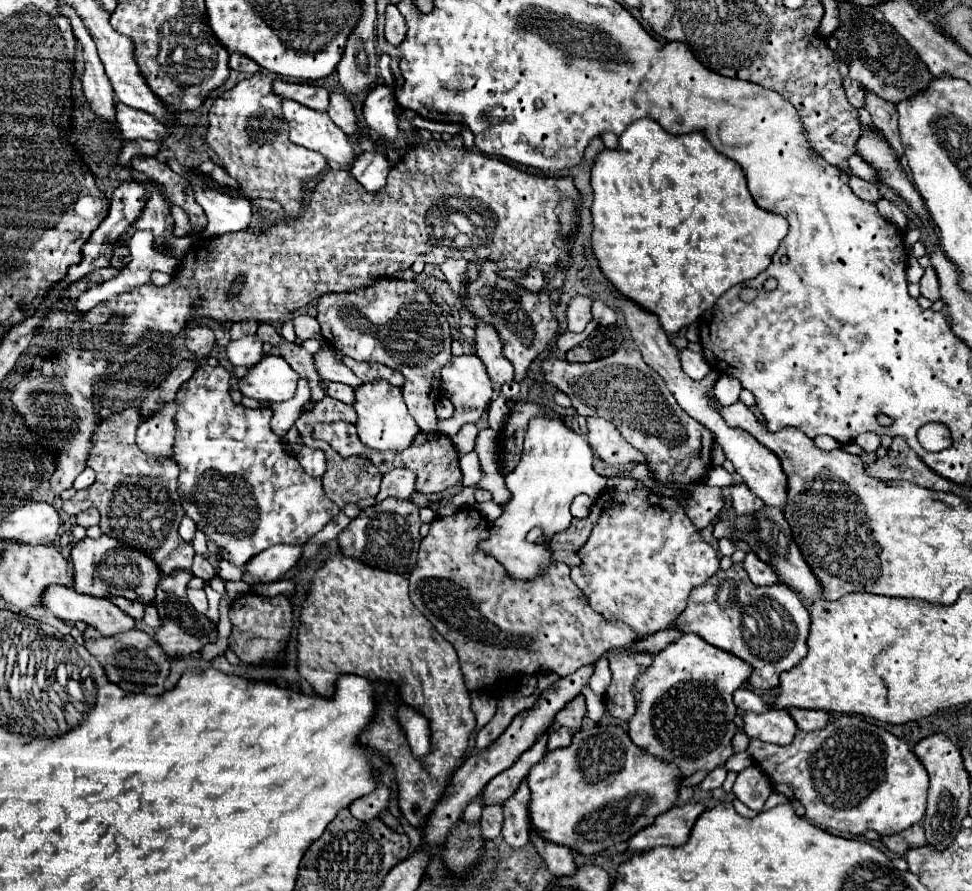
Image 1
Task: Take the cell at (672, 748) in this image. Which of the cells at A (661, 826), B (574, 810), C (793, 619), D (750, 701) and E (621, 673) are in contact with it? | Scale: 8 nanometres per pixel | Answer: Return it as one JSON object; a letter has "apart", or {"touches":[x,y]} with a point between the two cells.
{"A":"apart","B":{"touches":[654,755]},"C":{"touches":[725,650]},"D":{"touches":[733,696]},"E":{"touches":[634,687]}}

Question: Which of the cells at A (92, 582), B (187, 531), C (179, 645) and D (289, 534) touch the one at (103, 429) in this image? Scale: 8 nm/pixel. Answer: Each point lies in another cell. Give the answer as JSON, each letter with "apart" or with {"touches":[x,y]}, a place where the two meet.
{"A":{"touches":[137,550]},"B":{"touches":[180,535]},"C":{"touches":[175,571]},"D":{"touches":[177,485]}}

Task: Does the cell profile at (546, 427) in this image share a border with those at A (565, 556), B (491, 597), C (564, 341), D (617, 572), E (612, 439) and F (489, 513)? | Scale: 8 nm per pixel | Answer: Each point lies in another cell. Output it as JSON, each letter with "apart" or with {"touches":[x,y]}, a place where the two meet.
{"A":{"touches":[555,535]},"B":{"touches":[501,565]},"C":"apart","D":{"touches":[600,494]},"E":{"touches":[589,444]},"F":{"touches":[498,516]}}

